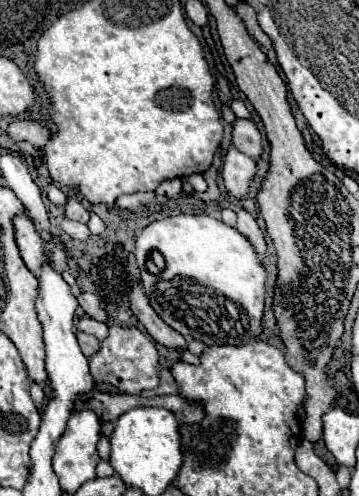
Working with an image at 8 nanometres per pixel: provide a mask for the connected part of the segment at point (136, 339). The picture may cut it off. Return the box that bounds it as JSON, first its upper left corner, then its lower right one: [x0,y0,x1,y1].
[90,325,158,395]

